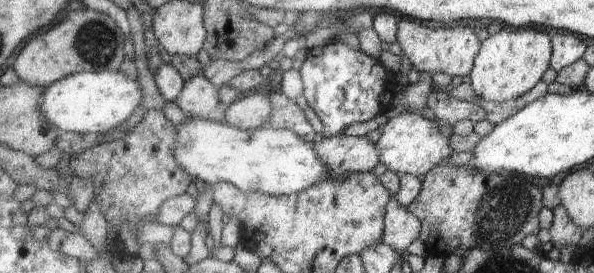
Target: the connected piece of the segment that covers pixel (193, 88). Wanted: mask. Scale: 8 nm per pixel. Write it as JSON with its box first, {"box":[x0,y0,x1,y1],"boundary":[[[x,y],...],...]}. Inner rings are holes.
{"box":[176,76,225,122],"boundary":[[[198,76],[188,79],[182,93],[176,97],[176,104],[184,114],[202,117],[209,121],[222,122],[225,107],[220,101],[218,88],[213,87],[206,77]]]}

